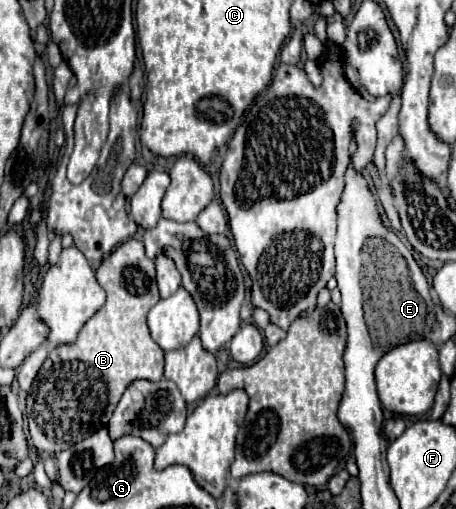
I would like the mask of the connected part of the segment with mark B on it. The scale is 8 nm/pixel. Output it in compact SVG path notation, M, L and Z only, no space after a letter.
M128 239L116 251L112 251L102 265L96 271L96 279L100 287L106 291L106 305L86 321L86 325L80 329L78 337L74 343L68 345L58 345L54 347L44 365L40 367L32 389L28 391L28 427L30 427L30 437L36 445L36 449L58 455L66 447L84 441L92 433L96 433L100 427L106 427L116 403L120 401L120 395L128 387L128 383L136 379L148 379L148 381L160 381L164 375L164 351L158 343L152 341L146 325L146 315L148 311L160 301L158 285L156 285L156 273L154 273L154 261L146 257L142 241Z

